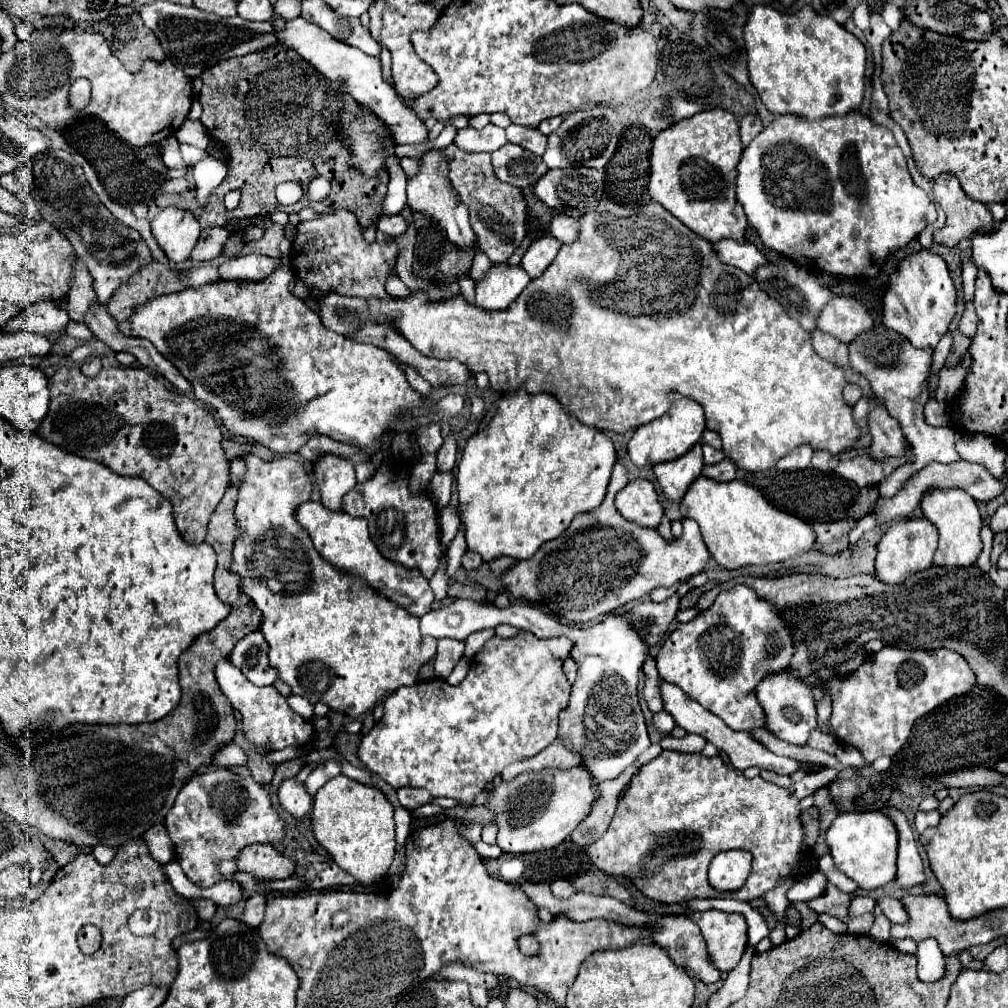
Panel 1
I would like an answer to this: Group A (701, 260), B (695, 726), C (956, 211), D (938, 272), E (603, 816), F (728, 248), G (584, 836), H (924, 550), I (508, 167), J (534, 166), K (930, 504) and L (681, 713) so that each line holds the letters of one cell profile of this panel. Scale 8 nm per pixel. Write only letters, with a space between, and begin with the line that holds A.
A
B L
C
D
E G
F
H
I J
K

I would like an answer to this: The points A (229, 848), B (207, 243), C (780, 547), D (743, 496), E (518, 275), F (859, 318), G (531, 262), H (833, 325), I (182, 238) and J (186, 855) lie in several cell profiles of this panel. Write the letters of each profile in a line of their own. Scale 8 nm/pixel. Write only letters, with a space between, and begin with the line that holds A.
A J
B
C D
E
F H
G
I

